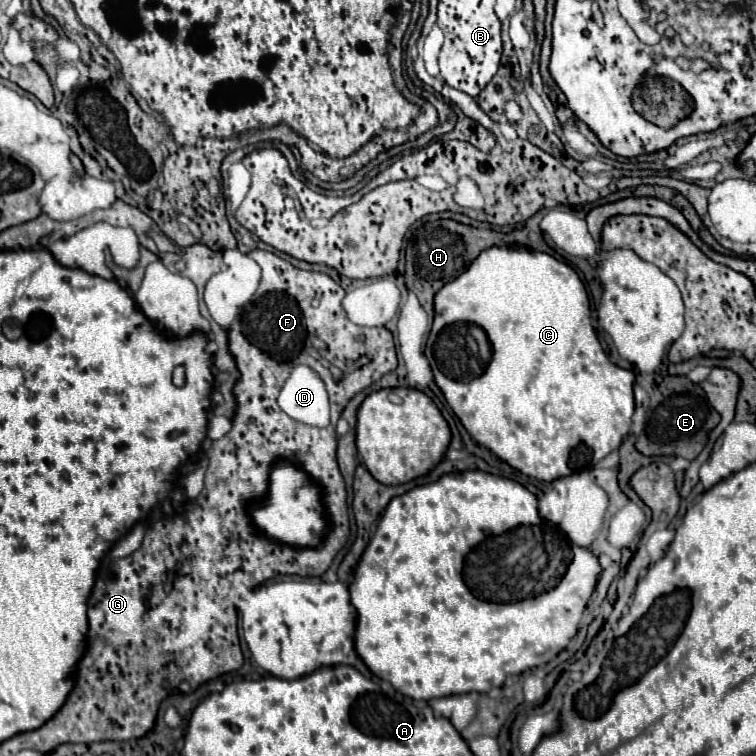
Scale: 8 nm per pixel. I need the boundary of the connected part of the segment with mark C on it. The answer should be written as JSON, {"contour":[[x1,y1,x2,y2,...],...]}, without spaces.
{"contour":[[489,247,477,255,477,261,469,265,457,279,445,283,435,293,435,321,427,339,427,351,425,357,429,359,431,371,435,375,435,383,443,391,449,407,459,417,467,433,483,447,491,449,499,459,507,461,513,469,539,479,539,481,555,481,557,477,567,477,569,473,589,471,593,469,603,457,607,457,611,451,619,449,623,437,631,429,631,415,633,415,633,381,635,373,629,369,621,369,603,351,597,333,593,329,592,311,589,309,589,297,587,291,575,273,573,267,557,261,555,257,531,251,525,247]]}

